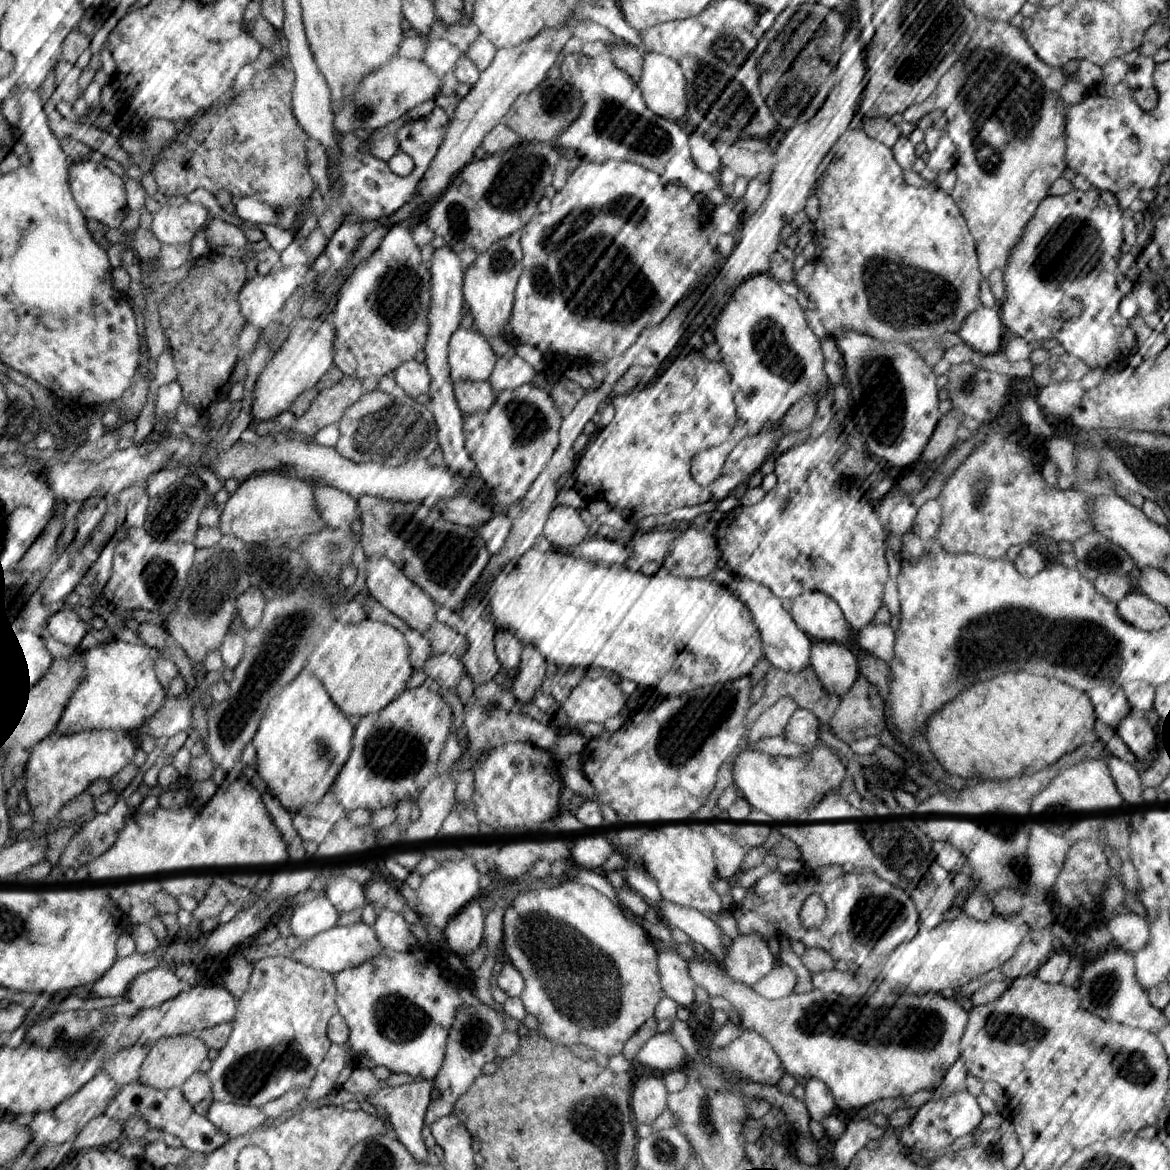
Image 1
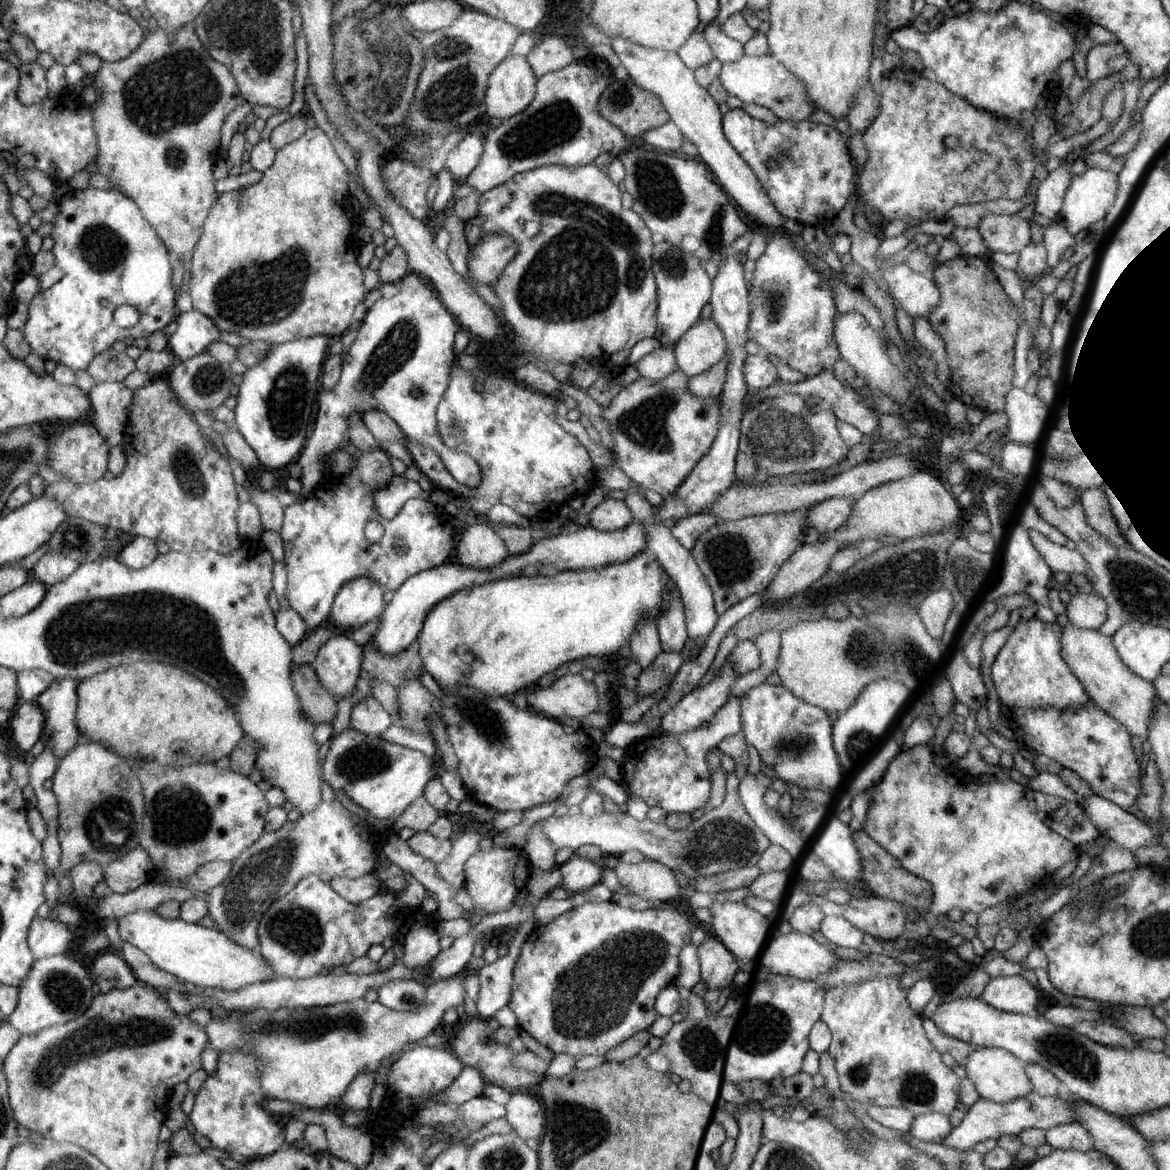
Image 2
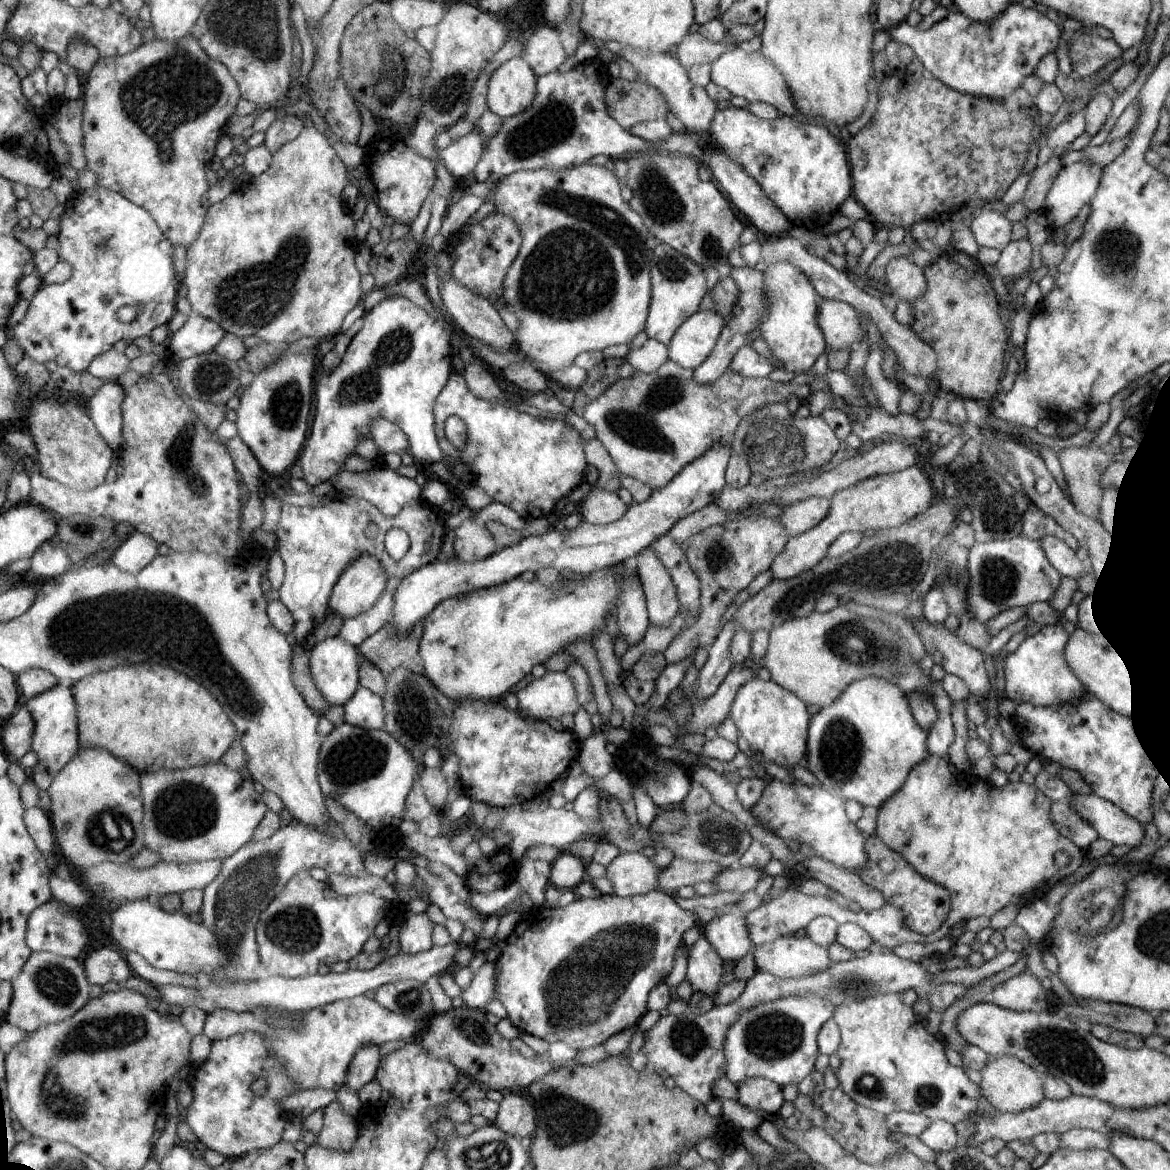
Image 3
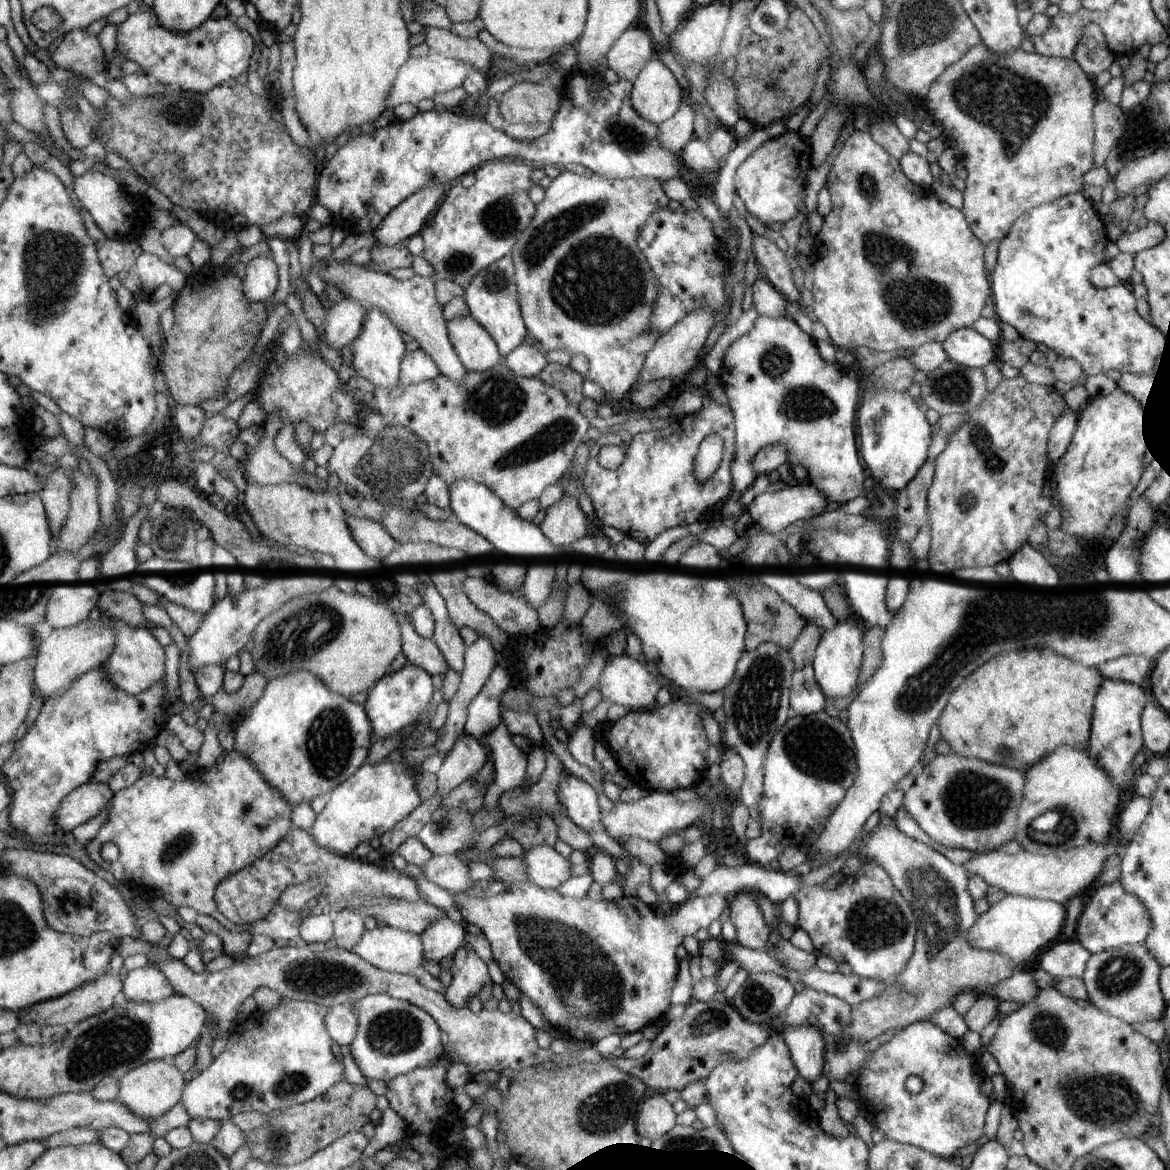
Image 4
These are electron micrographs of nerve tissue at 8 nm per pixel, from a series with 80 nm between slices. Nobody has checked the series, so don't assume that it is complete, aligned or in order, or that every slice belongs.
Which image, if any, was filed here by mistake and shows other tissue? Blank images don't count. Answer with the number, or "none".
none

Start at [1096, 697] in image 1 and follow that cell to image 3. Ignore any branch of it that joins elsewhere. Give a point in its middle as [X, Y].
[55, 743]

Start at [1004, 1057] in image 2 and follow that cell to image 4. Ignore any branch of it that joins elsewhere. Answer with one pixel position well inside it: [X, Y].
[155, 1088]

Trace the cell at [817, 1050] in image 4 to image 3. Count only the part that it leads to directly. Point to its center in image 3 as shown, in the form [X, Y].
[366, 1062]

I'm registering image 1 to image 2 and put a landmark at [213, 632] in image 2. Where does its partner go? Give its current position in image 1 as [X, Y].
[959, 643]

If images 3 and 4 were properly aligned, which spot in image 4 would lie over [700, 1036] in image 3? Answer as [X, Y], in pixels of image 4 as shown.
[469, 1031]

